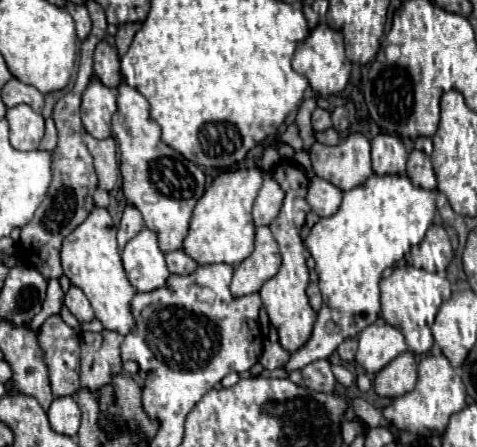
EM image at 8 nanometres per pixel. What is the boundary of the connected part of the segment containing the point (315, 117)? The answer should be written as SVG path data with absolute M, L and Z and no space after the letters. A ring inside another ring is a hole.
M315 109L313 115L311 115L311 123L313 123L313 131L327 131L331 127L331 117L329 117L329 111L325 109Z

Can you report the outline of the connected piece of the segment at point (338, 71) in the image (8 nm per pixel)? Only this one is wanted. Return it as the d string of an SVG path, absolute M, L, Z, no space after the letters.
M319 23L317 29L313 29L309 33L307 41L297 47L295 57L293 57L293 69L297 73L305 75L311 89L315 93L319 93L321 97L341 93L347 87L349 75L351 75L351 61L345 55L345 45L343 45L341 33L337 33L335 29L329 29L325 23Z

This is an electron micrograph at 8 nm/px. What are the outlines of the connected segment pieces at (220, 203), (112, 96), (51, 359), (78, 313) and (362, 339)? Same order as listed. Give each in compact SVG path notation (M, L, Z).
M261 169L221 173L211 183L211 187L205 191L201 201L193 209L189 233L183 241L183 251L193 261L197 261L197 265L227 263L227 265L237 267L243 259L247 259L251 255L253 237L255 237L251 207L261 189L261 183L263 183Z
M91 79L83 93L81 121L89 135L95 139L111 137L111 117L117 111L117 91L101 85L99 79Z
M53 315L41 325L37 333L39 347L43 351L43 361L49 369L49 383L53 389L53 397L69 397L79 391L79 333L73 331L60 315Z
M71 285L71 289L65 293L65 305L67 305L67 309L77 317L79 323L89 323L89 321L95 319L95 313L93 313L91 303L89 303L87 297L83 295L83 291L77 289L77 287L73 287L73 285Z
M379 317L373 325L369 325L359 333L359 349L357 349L355 361L369 375L375 375L389 361L393 361L397 355L405 351L407 351L407 345L405 345L403 333Z

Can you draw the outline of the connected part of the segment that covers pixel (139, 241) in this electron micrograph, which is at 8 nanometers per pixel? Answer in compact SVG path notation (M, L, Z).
M143 229L135 235L121 251L121 259L127 279L137 291L155 291L167 283L169 269L153 231Z

